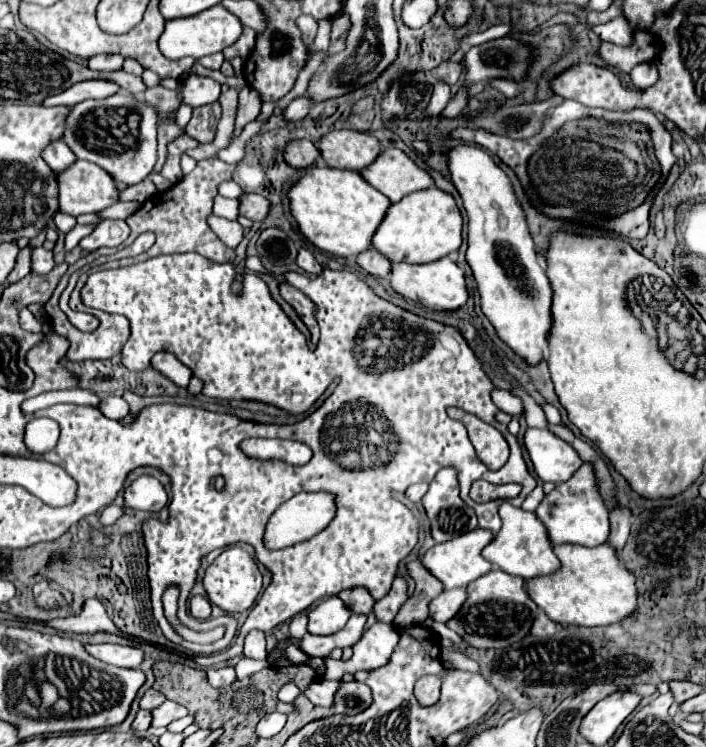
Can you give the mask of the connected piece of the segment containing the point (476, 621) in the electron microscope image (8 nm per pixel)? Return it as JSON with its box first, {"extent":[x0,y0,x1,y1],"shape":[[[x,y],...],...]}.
{"extent":[447,570,537,648],"shape":[[[491,570],[481,580],[473,580],[467,588],[467,600],[461,610],[447,622],[451,630],[455,630],[465,646],[473,648],[507,648],[509,644],[527,636],[533,618],[537,614],[537,604],[529,600],[525,592],[525,580],[511,576],[501,570]]]}

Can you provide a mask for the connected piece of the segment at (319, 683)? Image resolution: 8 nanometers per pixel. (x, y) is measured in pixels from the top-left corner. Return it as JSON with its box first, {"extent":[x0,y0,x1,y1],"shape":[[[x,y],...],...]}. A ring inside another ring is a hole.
{"extent":[305,678,339,706],"shape":[[[317,678],[317,680],[313,680],[313,684],[307,686],[305,696],[309,700],[313,700],[313,704],[331,706],[333,704],[333,692],[337,692],[337,688],[339,688],[339,682]]]}

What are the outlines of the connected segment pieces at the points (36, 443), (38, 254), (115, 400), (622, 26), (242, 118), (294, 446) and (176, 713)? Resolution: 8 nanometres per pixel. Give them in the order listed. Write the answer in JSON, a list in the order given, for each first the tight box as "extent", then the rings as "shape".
[{"extent":[27,418,59,452],"shape":[[[33,418],[27,424],[27,448],[33,452],[49,452],[59,438],[59,424],[51,418]]]},{"extent":[31,248,53,274],"shape":[[[33,248],[31,254],[31,272],[33,274],[49,274],[53,270],[53,254],[47,252],[45,248]]]},{"extent":[99,396,130,421],"shape":[[[107,396],[99,402],[99,410],[103,416],[111,418],[111,420],[119,421],[127,416],[130,412],[128,403],[118,396]]]},{"extent":[591,14,633,44],"shape":[[[619,14],[617,18],[613,18],[611,22],[607,24],[595,24],[591,26],[591,30],[603,38],[603,40],[609,40],[609,42],[615,42],[615,44],[631,44],[631,34],[633,34],[633,28],[631,24],[627,24],[629,20],[623,18],[623,14]]]},{"extent":[233,86,263,138],"shape":[[[245,86],[239,92],[239,106],[237,106],[237,116],[235,116],[233,138],[239,138],[239,134],[243,132],[243,126],[259,116],[261,106],[263,106],[263,98],[261,98],[261,94],[257,90]]]},{"extent":[283,440,313,464],"shape":[[[283,440],[283,462],[287,464],[307,464],[311,460],[313,452],[307,444]]]},{"extent":[151,700,187,728],"shape":[[[165,700],[159,708],[153,708],[151,714],[153,714],[151,726],[157,728],[157,726],[167,726],[169,722],[173,722],[173,720],[177,720],[177,718],[187,716],[187,708],[181,706],[181,704],[177,704],[177,702]]]}]

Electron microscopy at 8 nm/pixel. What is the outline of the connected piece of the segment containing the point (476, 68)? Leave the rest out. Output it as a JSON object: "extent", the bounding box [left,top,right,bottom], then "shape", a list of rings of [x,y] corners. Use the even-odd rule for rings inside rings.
{"extent":[465,38,531,86],"shape":[[[499,38],[473,46],[465,54],[465,86],[489,78],[521,80],[529,66],[529,56],[531,50],[513,38]]]}

